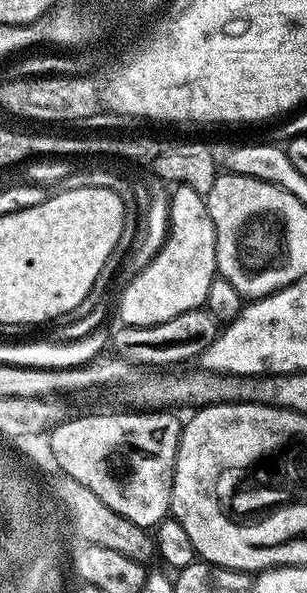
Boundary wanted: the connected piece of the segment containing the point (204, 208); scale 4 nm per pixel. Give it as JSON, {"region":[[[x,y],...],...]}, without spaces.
{"region":[[[181,185],[170,196],[169,226],[166,242],[149,263],[138,269],[118,299],[118,315],[127,327],[147,327],[172,321],[180,313],[202,307],[208,289],[216,278],[216,229],[204,196]]]}

